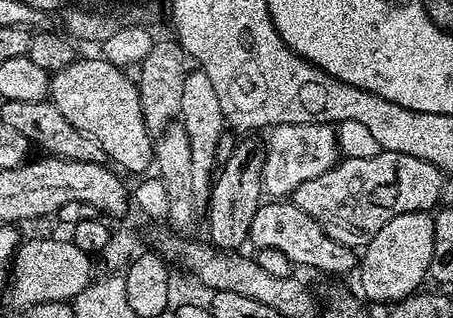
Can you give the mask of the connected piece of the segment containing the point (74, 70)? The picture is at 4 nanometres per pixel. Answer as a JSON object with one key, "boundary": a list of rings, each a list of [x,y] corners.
{"boundary":[[[99,55],[87,57],[84,61],[83,58],[77,59],[53,74],[49,100],[65,119],[69,119],[69,123],[73,123],[73,127],[77,127],[77,131],[85,131],[85,135],[97,139],[107,161],[124,174],[143,175],[152,168],[156,142],[145,127],[138,84],[130,82],[124,70]]]}

